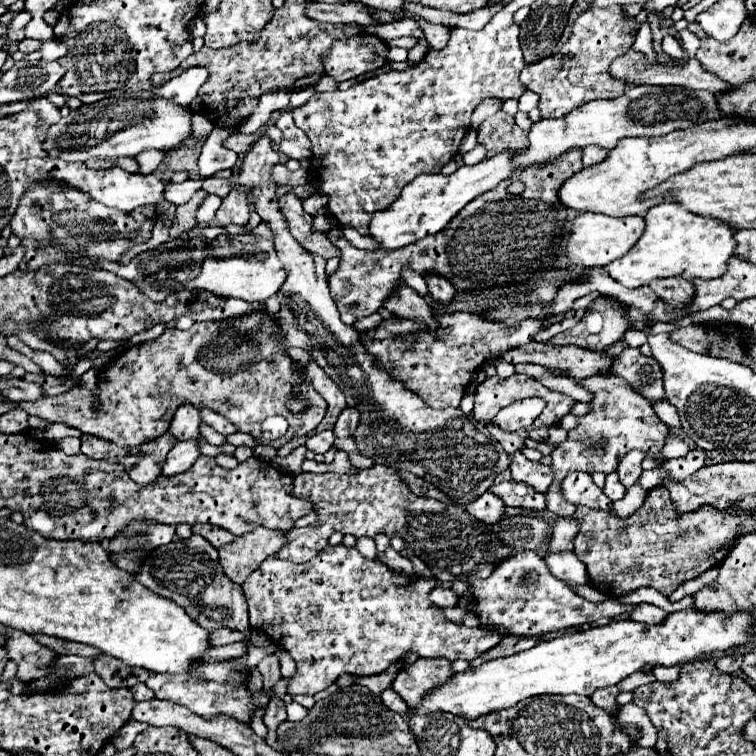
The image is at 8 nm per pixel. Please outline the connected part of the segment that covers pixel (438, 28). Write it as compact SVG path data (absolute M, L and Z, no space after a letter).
M416 19L416 21L422 25L430 49L440 49L440 47L444 47L444 43L446 43L448 37L450 37L450 29L448 29L448 27L444 27L444 25L432 25L432 23L426 23L426 21L422 21L422 19Z

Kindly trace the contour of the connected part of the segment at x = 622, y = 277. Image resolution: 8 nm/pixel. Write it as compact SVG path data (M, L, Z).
M664 201L646 213L646 229L638 243L620 259L606 265L612 279L628 289L650 285L654 279L684 277L686 281L716 279L726 271L726 261L736 249L734 229L712 217L692 215L678 203Z

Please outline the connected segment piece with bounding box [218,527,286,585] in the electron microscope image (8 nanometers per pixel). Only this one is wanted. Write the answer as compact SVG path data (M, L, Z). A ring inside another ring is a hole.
M258 527L252 533L238 537L226 547L218 549L220 563L224 575L242 585L246 577L270 555L278 553L286 543L286 535L282 531L270 531L266 527Z

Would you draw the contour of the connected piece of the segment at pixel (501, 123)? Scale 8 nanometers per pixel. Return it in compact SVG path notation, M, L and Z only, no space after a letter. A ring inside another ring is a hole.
M498 111L480 125L478 143L486 147L486 157L494 157L506 149L522 151L528 147L528 131L522 131L512 115Z

